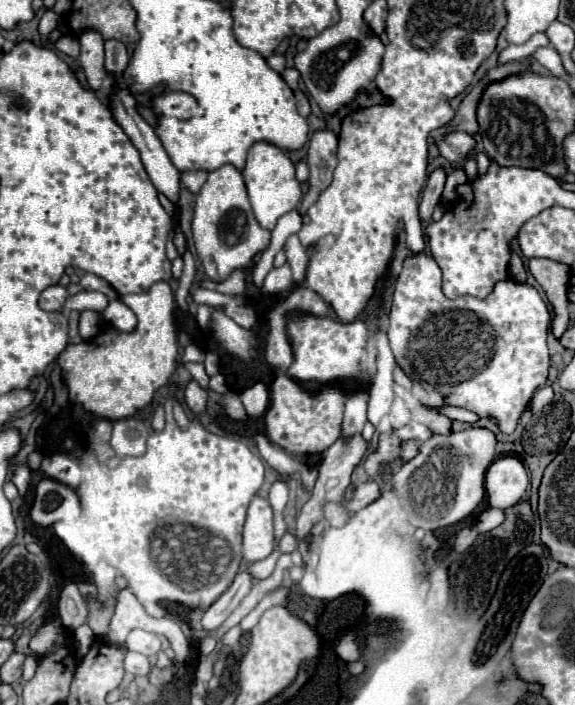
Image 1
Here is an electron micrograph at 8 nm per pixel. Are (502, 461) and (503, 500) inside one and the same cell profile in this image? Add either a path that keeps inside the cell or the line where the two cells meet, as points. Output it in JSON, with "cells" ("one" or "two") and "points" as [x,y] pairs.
{"cells":"one","points":[[496,481]]}

